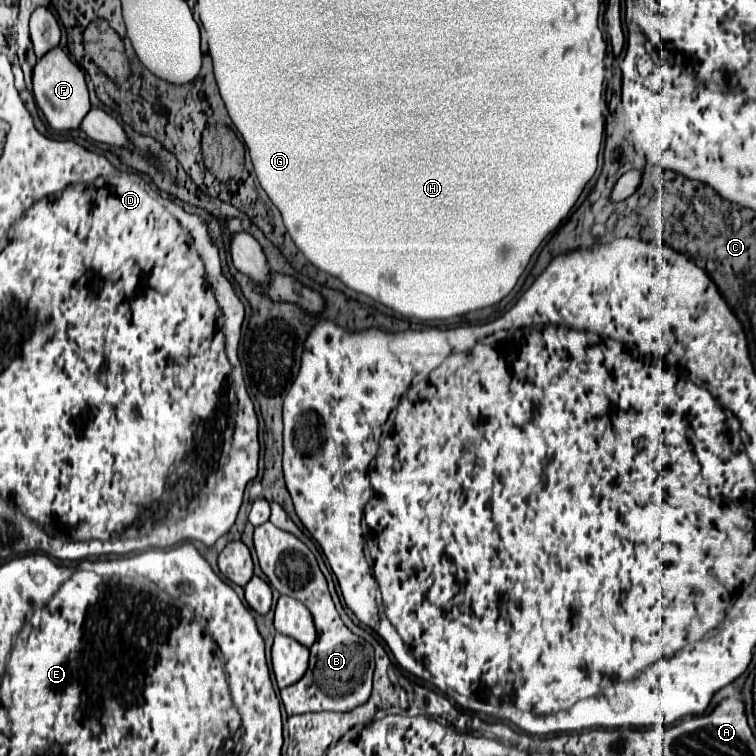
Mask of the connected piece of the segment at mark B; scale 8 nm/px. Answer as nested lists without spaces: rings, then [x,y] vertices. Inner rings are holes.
[[[270,521],[256,527],[254,549],[260,569],[270,579],[270,585],[282,595],[302,601],[310,609],[318,633],[318,639],[310,649],[310,667],[306,675],[298,683],[280,691],[286,713],[298,715],[308,711],[352,711],[354,707],[364,705],[372,691],[374,649],[368,641],[356,637],[342,623],[314,553],[298,537],[274,527]]]

